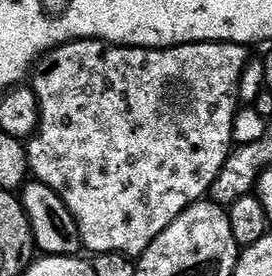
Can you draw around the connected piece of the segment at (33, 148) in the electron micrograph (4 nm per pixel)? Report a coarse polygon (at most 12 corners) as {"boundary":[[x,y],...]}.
{"boundary":[[56,44],[30,172],[138,255],[233,149],[236,46]]}

